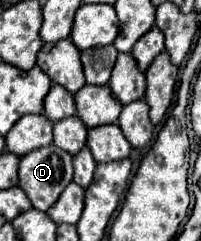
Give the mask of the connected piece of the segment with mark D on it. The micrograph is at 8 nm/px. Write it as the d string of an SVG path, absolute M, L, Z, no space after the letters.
M56 145L30 151L18 165L18 187L28 195L38 211L56 203L60 193L72 181L72 155Z

